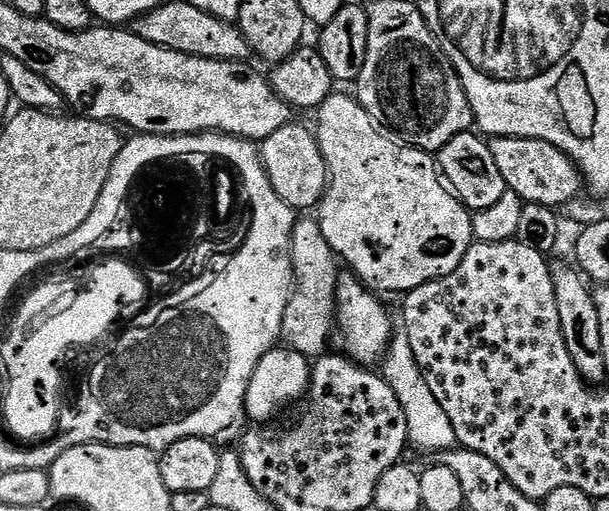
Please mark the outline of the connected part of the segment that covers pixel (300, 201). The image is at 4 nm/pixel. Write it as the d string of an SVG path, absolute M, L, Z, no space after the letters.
M290 124L271 132L259 146L261 162L265 165L271 188L279 192L282 200L295 212L309 212L325 197L325 188L329 185L329 170L325 167L323 152L317 143L317 135L305 126Z

